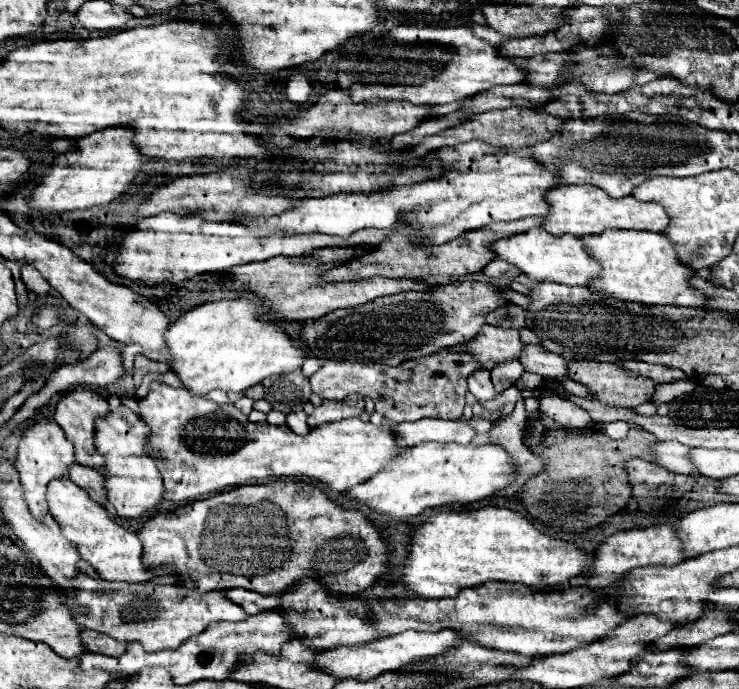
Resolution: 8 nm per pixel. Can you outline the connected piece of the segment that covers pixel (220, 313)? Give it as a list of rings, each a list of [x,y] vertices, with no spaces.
[[[246,297],[222,299],[222,301],[212,301],[212,303],[192,307],[184,315],[180,315],[176,323],[170,325],[170,329],[166,331],[166,341],[174,359],[170,369],[178,373],[184,387],[192,395],[200,395],[200,397],[212,389],[246,391],[248,387],[262,383],[266,377],[286,375],[298,369],[306,357],[306,347],[298,347],[298,341],[294,341],[280,323],[266,321],[262,317],[260,305],[248,301]]]

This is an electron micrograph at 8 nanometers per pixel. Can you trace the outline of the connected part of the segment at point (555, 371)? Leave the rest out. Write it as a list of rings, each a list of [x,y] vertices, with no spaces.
[[[526,345],[520,355],[520,363],[530,373],[538,373],[542,377],[566,377],[568,361],[556,353],[550,353],[538,345]]]

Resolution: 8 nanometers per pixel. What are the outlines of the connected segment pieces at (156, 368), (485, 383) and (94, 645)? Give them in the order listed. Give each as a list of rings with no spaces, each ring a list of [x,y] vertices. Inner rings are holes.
[[[136,355],[134,359],[134,371],[132,371],[132,377],[134,377],[134,385],[140,385],[142,377],[146,373],[166,373],[168,371],[168,365],[165,363],[156,363],[144,355]]]
[[[480,369],[474,371],[468,377],[468,391],[478,399],[478,401],[492,401],[498,393],[490,381],[490,371],[488,369]]]
[[[84,629],[82,637],[84,637],[82,641],[84,641],[86,649],[102,653],[102,655],[110,655],[110,657],[120,657],[126,651],[126,645],[128,645],[128,643],[116,641],[116,639],[108,637],[108,635],[100,635],[100,633],[90,631],[90,629]]]

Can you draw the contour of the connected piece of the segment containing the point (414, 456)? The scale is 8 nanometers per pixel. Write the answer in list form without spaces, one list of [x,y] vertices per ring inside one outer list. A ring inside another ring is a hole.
[[[420,443],[416,447],[408,447],[396,457],[396,461],[390,461],[386,469],[382,469],[378,475],[368,479],[362,485],[356,485],[348,491],[348,499],[356,499],[360,503],[366,503],[368,507],[388,513],[396,519],[408,517],[408,515],[420,515],[424,509],[436,509],[442,505],[468,505],[474,501],[480,501],[484,497],[496,495],[502,489],[506,489],[514,479],[516,467],[510,461],[512,457],[502,449],[500,445],[460,445],[460,443]]]

